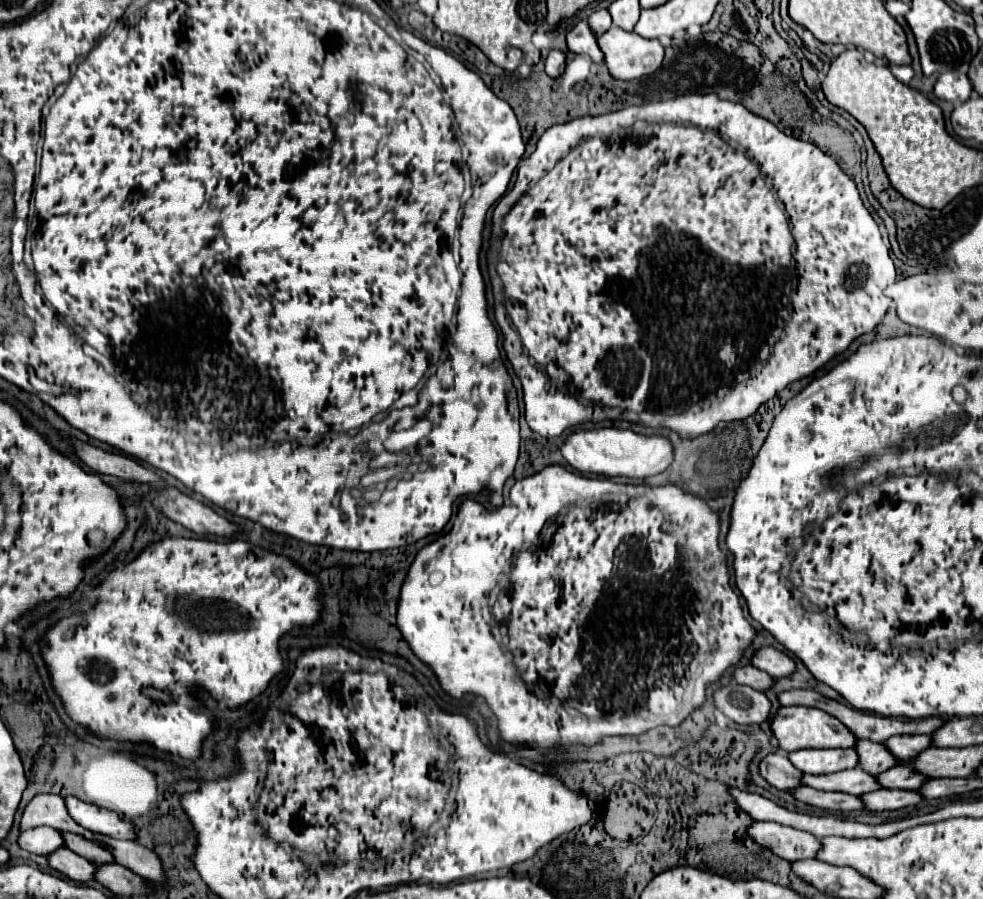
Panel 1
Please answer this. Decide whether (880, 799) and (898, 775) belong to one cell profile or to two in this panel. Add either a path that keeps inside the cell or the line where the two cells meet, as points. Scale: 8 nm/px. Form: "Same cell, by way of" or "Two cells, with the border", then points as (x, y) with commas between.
Two cells, with the border (882, 788), (916, 791)

